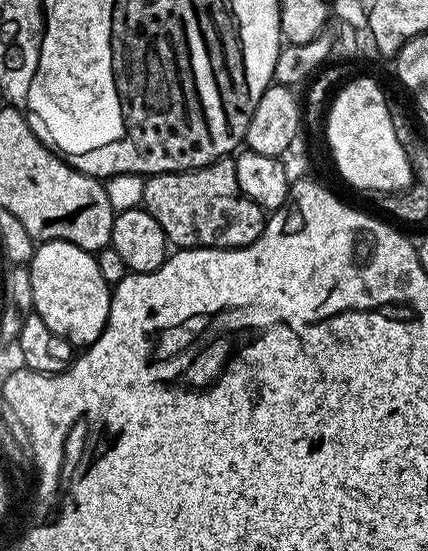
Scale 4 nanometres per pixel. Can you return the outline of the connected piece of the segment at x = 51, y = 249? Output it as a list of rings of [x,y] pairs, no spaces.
[[[46,240],[33,252],[27,267],[35,315],[40,316],[54,334],[66,338],[73,346],[94,343],[106,326],[112,305],[110,285],[102,278],[95,255],[68,240]]]

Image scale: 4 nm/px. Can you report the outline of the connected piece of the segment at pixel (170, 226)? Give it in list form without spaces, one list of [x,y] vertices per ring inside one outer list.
[[[216,160],[204,168],[188,172],[163,172],[144,181],[144,203],[147,212],[162,226],[169,245],[185,248],[245,248],[264,229],[266,213],[238,186],[236,161]]]

